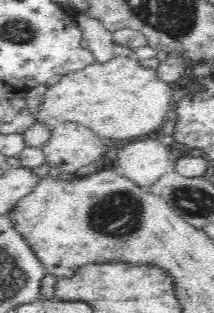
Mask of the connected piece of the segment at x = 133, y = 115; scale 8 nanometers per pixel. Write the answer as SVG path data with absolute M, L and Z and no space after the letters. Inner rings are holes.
M113 57L106 63L95 61L81 70L62 75L50 83L49 88L43 93L43 100L37 113L37 121L52 130L63 123L79 123L92 130L104 139L124 140L158 130L167 119L166 111L178 98L179 87L166 83L156 77L156 69L143 67L135 57Z

